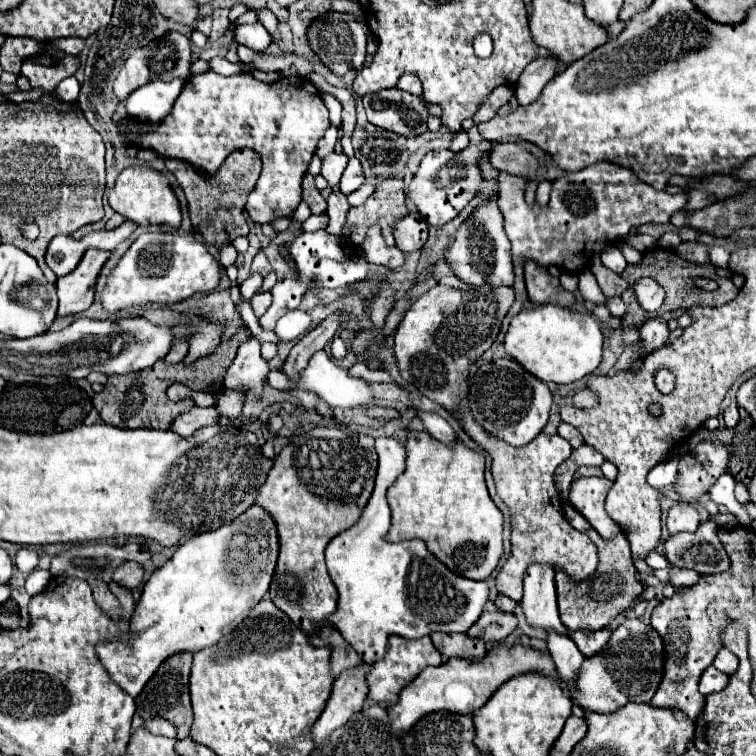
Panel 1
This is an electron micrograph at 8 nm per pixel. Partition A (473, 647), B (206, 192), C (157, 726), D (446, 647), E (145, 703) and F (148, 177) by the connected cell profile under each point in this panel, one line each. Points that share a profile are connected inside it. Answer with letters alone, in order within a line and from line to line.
A D
B
C
E
F

